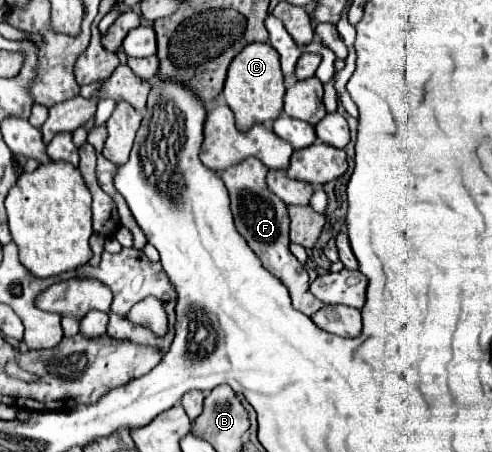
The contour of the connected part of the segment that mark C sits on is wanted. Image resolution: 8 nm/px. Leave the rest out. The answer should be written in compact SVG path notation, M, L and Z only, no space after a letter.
M250 43L230 63L228 77L224 83L224 101L228 103L228 107L236 117L238 131L248 131L256 123L274 121L282 113L284 93L286 93L284 75L280 71L278 51L274 51L272 45Z

